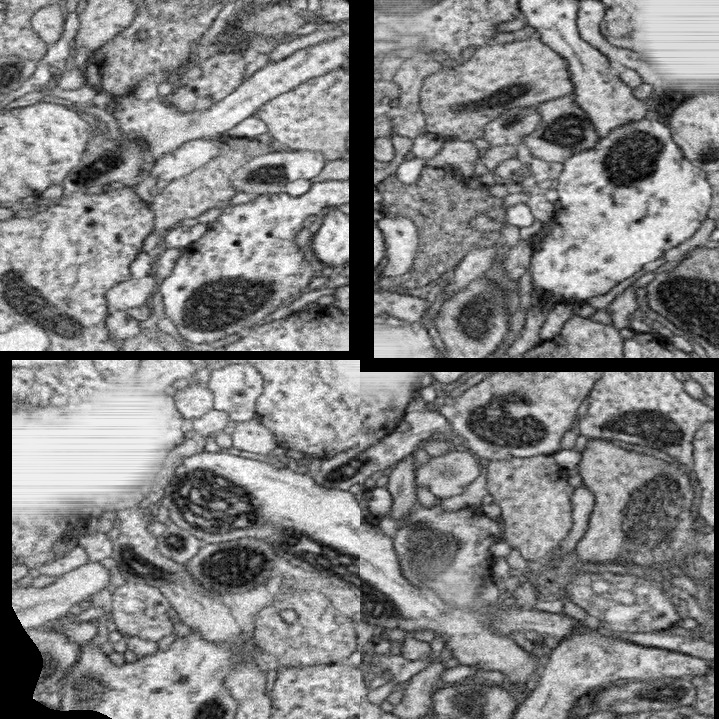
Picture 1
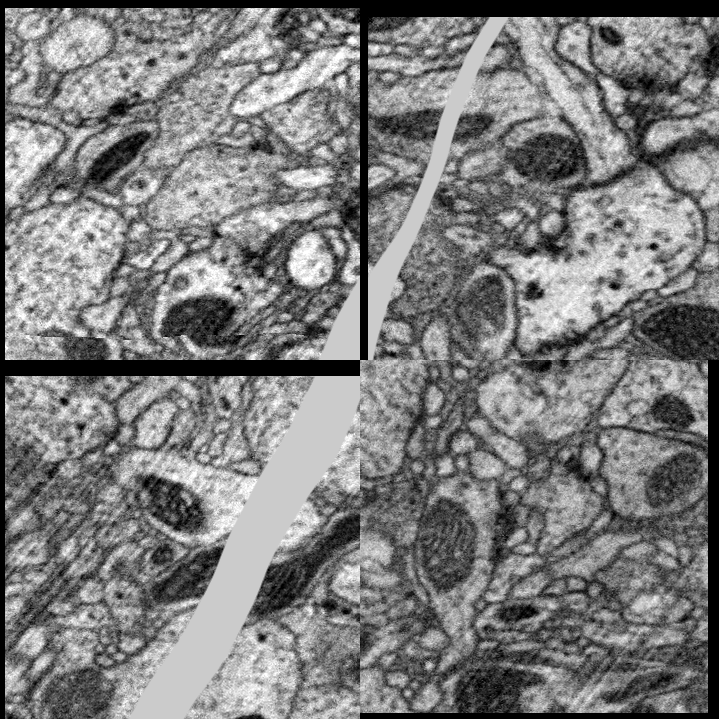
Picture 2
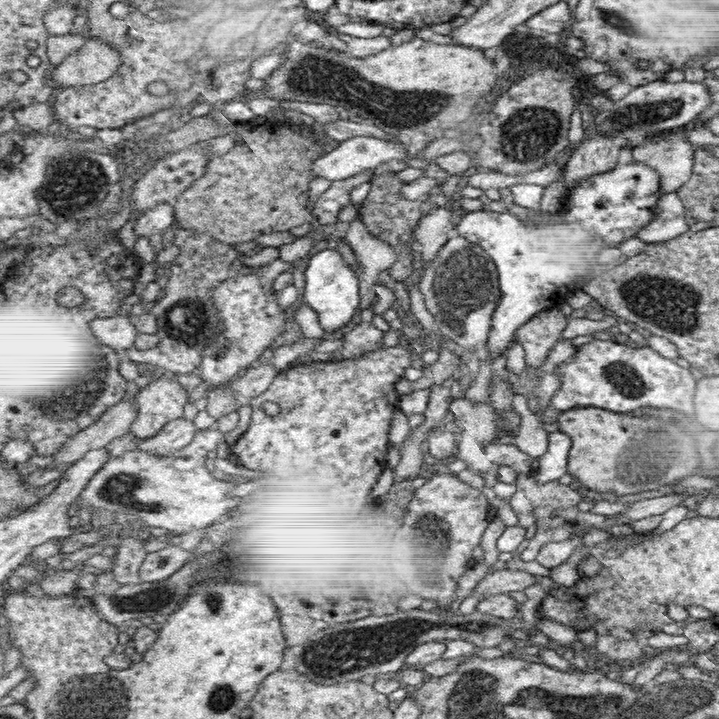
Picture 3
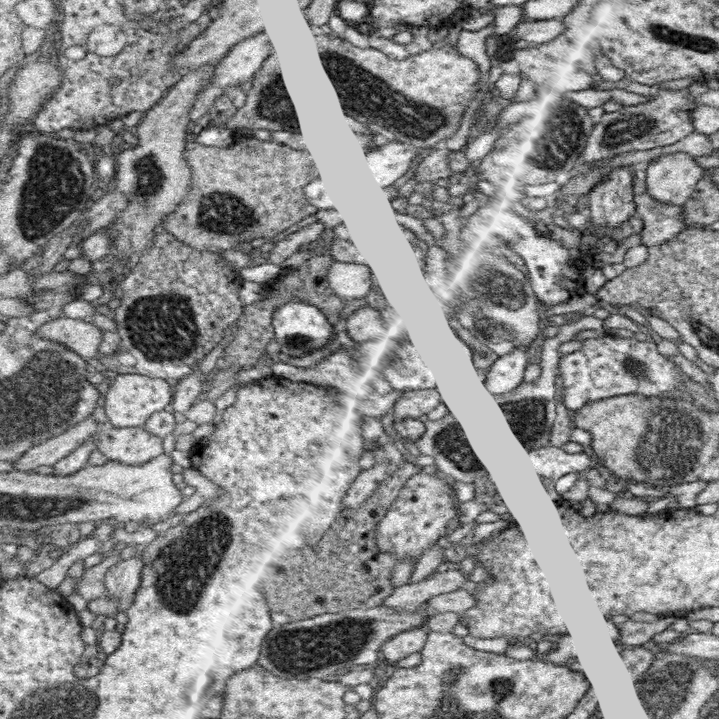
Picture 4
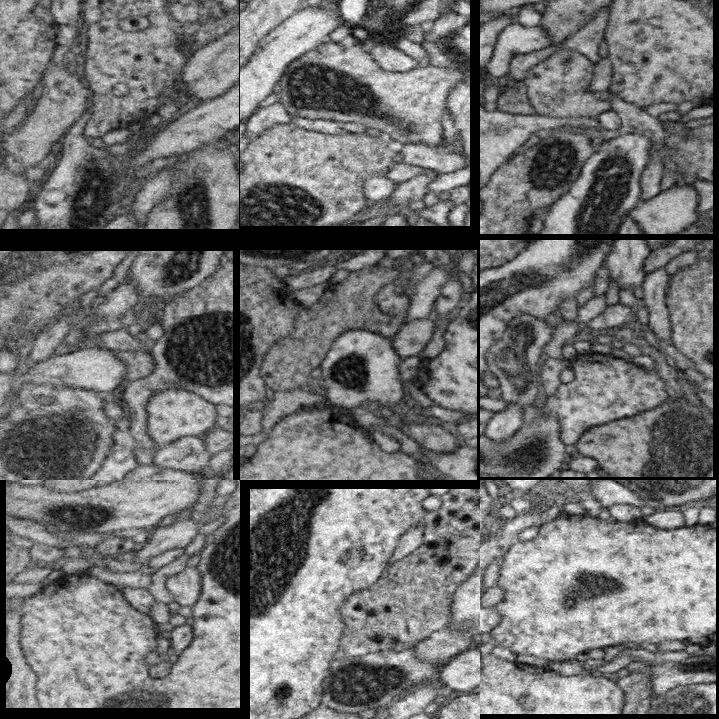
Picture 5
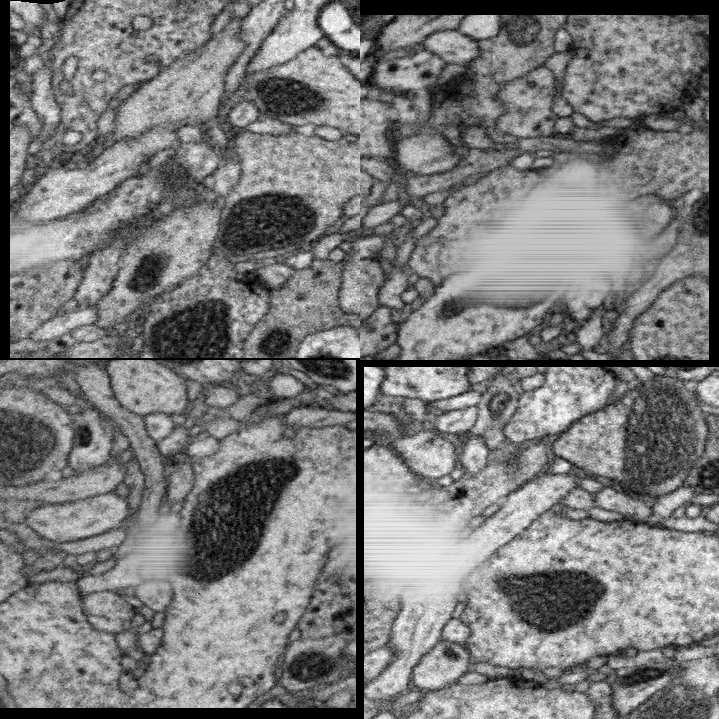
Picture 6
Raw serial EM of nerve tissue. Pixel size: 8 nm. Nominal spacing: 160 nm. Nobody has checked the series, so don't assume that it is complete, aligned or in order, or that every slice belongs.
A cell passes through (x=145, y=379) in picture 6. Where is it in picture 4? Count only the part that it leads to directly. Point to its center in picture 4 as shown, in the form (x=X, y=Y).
(x=132, y=399)

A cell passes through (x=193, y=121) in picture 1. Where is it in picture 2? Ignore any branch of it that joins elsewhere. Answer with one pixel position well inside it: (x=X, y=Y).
(x=269, y=91)

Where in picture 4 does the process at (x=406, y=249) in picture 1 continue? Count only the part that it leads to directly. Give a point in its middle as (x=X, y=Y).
(x=337, y=372)

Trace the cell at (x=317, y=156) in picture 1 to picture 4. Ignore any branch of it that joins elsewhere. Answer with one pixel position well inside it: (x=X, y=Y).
(x=382, y=167)

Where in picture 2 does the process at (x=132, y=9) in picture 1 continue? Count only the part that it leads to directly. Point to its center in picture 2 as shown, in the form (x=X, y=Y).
(x=81, y=43)

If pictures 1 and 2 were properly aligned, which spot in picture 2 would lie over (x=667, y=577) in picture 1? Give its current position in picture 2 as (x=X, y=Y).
(x=689, y=566)

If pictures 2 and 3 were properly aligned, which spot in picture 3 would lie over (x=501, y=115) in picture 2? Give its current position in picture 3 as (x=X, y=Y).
(x=489, y=86)

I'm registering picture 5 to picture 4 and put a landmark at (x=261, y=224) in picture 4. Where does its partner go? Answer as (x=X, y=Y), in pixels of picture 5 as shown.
(x=309, y=214)

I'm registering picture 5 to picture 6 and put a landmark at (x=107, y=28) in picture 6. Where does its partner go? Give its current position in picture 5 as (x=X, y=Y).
(x=137, y=14)

